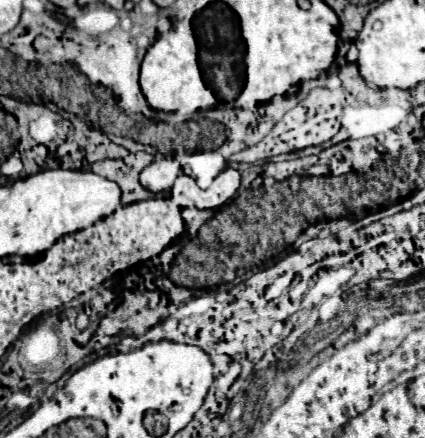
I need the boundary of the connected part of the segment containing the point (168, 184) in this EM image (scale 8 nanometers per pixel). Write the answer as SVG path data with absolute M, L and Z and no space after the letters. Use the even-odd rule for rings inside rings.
M154 160L148 168L142 170L142 174L146 176L140 176L140 184L144 186L146 180L148 184L144 186L146 190L150 192L166 192L172 188L176 176L178 176L178 168L174 168L174 164L170 160Z

